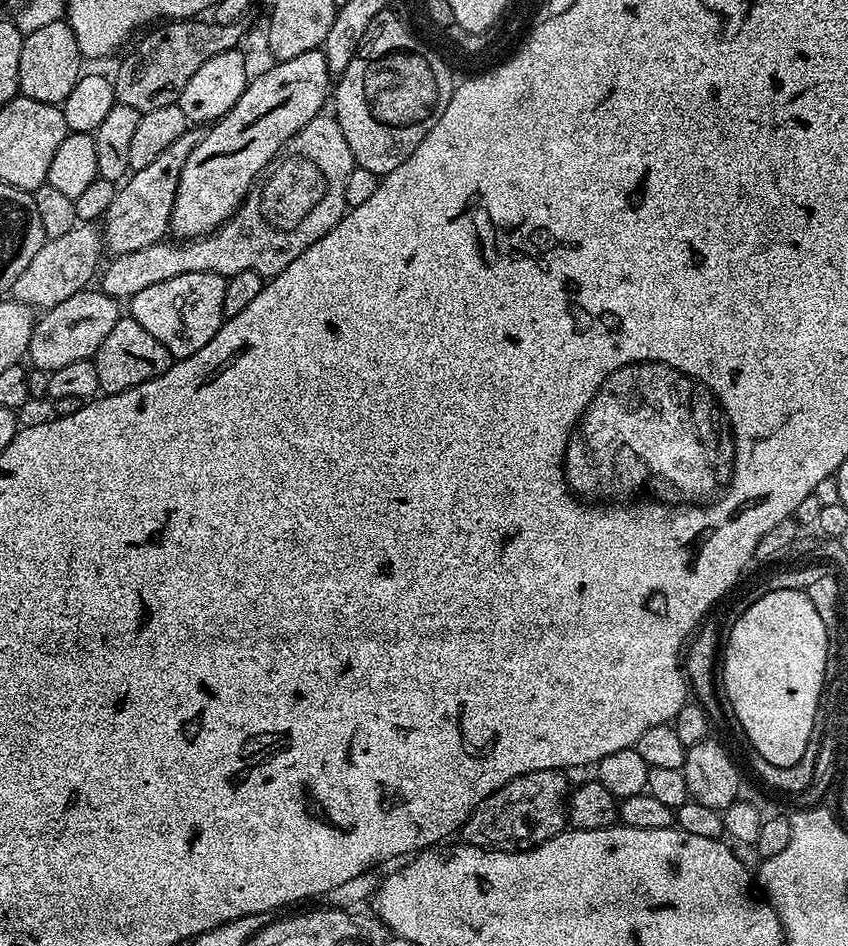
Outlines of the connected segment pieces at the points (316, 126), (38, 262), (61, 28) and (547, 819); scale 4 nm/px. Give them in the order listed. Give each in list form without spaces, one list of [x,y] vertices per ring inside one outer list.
[[[335,115],[316,116],[280,149],[280,153],[270,161],[252,185],[252,189],[240,203],[240,209],[221,228],[208,236],[172,242],[176,244],[161,242],[117,256],[111,261],[113,264],[105,270],[99,287],[107,296],[114,296],[117,301],[124,302],[138,294],[138,290],[146,290],[146,286],[154,286],[154,282],[166,282],[166,278],[178,278],[178,274],[209,272],[227,278],[243,272],[256,272],[265,278],[277,276],[282,270],[286,270],[286,266],[290,266],[290,262],[294,262],[294,258],[298,258],[298,254],[314,246],[318,238],[338,226],[348,208],[346,182],[355,167],[357,162],[352,156],[350,146],[346,144],[346,134],[342,134],[342,126],[338,126]]]
[[[88,222],[78,224],[69,234],[44,242],[26,270],[18,274],[18,282],[14,282],[11,295],[33,310],[47,310],[58,306],[58,302],[66,302],[66,298],[70,298],[75,292],[85,291],[91,285],[88,283],[92,280],[101,254],[104,254],[101,231]]]
[[[67,19],[55,20],[38,30],[27,33],[22,42],[22,55],[18,61],[19,95],[34,102],[63,105],[65,98],[80,81],[82,57],[78,50],[78,38]]]
[[[538,770],[522,774],[486,798],[470,814],[462,836],[475,848],[491,848],[493,852],[515,852],[531,848],[565,831],[568,818],[566,807],[570,783],[563,771]]]

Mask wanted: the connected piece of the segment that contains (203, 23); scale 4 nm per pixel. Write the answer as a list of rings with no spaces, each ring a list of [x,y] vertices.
[[[193,18],[167,21],[151,29],[123,60],[114,75],[117,101],[133,107],[141,114],[177,103],[198,67],[213,56],[235,51],[240,46],[239,43],[250,28],[249,22],[245,18],[220,24],[206,18]]]

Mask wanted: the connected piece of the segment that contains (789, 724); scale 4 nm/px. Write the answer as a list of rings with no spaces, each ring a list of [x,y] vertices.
[[[798,589],[778,590],[753,599],[742,614],[740,624],[734,625],[731,647],[726,648],[724,655],[726,694],[750,742],[754,742],[768,760],[776,760],[776,764],[792,764],[792,760],[804,752],[804,740],[808,740],[818,692],[822,690],[829,641],[830,633],[822,624],[818,610],[814,610],[814,602],[810,602],[807,591]]]

